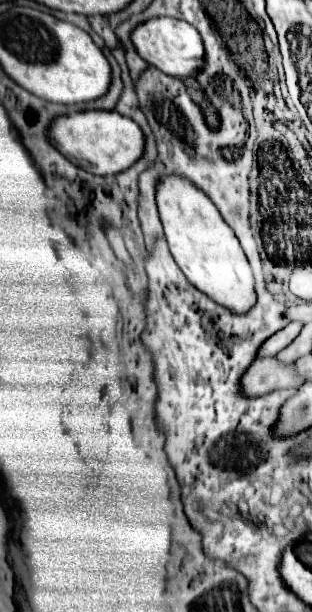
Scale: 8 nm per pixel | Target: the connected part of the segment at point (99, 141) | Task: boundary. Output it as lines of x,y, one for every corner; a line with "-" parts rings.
80,111
58,117
50,127
52,145
76,167
92,175
114,175
132,167
144,155
144,131
116,111

